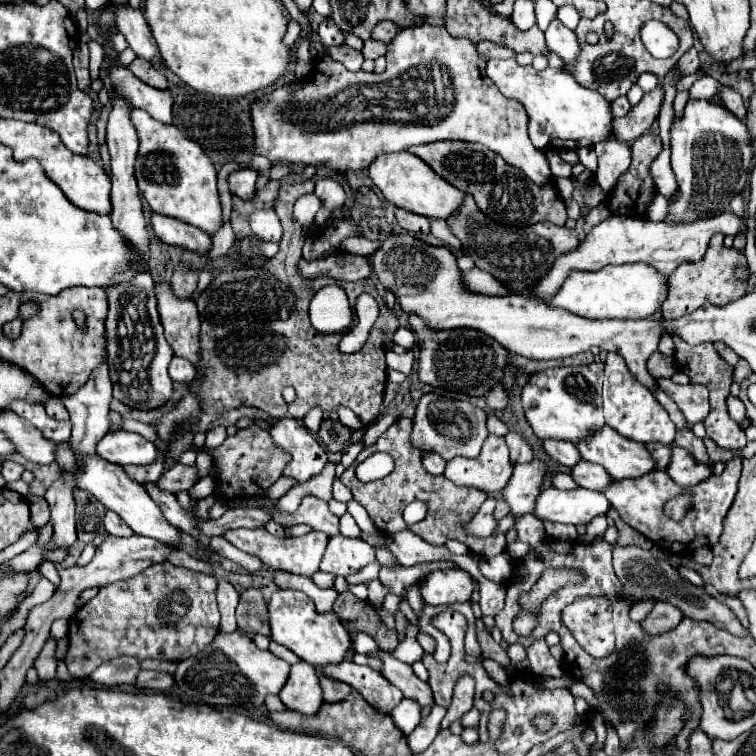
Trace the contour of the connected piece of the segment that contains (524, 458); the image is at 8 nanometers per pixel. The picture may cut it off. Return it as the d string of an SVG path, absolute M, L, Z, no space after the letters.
M508 433L506 435L506 443L508 443L508 449L510 449L510 461L514 465L518 463L530 463L532 461L532 449L530 445L522 439L522 435L518 433Z

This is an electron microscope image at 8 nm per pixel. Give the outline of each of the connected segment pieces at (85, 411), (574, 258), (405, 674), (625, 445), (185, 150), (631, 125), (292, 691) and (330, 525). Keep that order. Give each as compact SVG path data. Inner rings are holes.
M106 363L102 367L98 367L98 371L92 375L90 383L86 383L86 387L81 387L74 395L62 399L62 403L66 405L70 419L72 419L72 437L70 443L74 443L74 447L78 447L78 451L82 453L96 453L96 443L98 439L102 439L106 431L110 429L110 403L113 399L112 381L108 377L106 371Z
M732 211L712 217L712 219L700 219L696 223L686 223L686 225L668 225L668 223L654 223L650 219L610 215L606 221L598 223L596 227L590 229L584 243L578 245L576 251L562 255L562 259L558 259L558 263L554 263L554 267L550 269L550 275L546 275L546 279L542 279L538 297L546 299L546 295L554 295L554 291L558 291L558 287L562 285L562 279L566 279L566 271L570 271L570 267L578 267L582 271L594 271L594 269L602 269L606 265L648 263L660 275L668 277L678 265L700 261L706 253L706 247L708 247L708 241L712 235L716 235L716 233L736 235L744 225L746 225L746 217L738 217Z
M372 653L374 657L380 657L384 661L384 667L382 667L382 675L394 685L398 687L404 697L408 699L414 699L420 707L432 707L434 705L434 699L432 699L432 689L426 681L420 681L412 667L408 663L402 663L394 657L390 657L388 653Z
M608 425L580 439L576 449L582 459L602 465L614 479L636 479L654 469L644 443L626 439Z
M132 109L132 125L136 127L140 149L136 155L136 181L152 211L170 215L200 227L208 235L222 225L222 209L216 189L216 169L202 147L184 137L174 125L156 121L142 109Z
M658 85L652 93L646 93L642 101L634 105L624 117L612 121L612 139L626 141L626 143L638 139L656 121L660 103L662 103L662 91Z
M308 663L292 665L290 677L278 697L292 711L298 711L308 717L316 715L318 709L324 705L322 687L316 669Z
M308 495L302 499L302 505L298 507L296 513L292 515L284 515L284 513L276 513L274 515L274 521L280 523L280 525L310 525L314 531L324 531L326 535L334 537L340 533L338 525L340 525L340 517L336 517L330 509L328 509L328 503L314 497L314 495Z

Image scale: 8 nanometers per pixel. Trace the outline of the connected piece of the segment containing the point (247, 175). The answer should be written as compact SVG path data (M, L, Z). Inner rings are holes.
M242 169L242 171L234 171L228 175L228 185L232 195L238 195L240 199L252 199L254 197L254 183L256 183L258 173L252 169Z

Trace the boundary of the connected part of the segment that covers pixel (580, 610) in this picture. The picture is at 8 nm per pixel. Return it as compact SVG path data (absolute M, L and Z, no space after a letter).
M582 597L566 607L562 613L564 625L574 639L592 655L606 657L614 651L612 607L604 597Z

